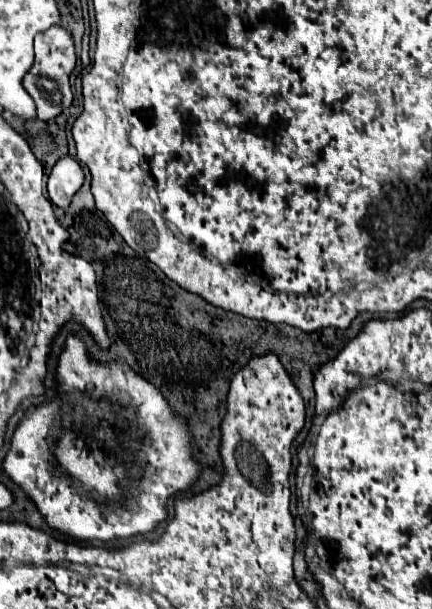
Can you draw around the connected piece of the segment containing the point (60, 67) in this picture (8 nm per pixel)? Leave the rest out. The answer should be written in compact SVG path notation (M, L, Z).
M53 25L51 29L35 35L35 63L27 71L27 77L23 77L23 87L33 97L35 105L37 105L37 117L41 121L49 121L49 119L57 117L61 111L71 107L73 93L71 93L71 85L69 85L69 75L75 67L75 59L77 57L75 57L71 33L67 29L63 29L61 25Z

